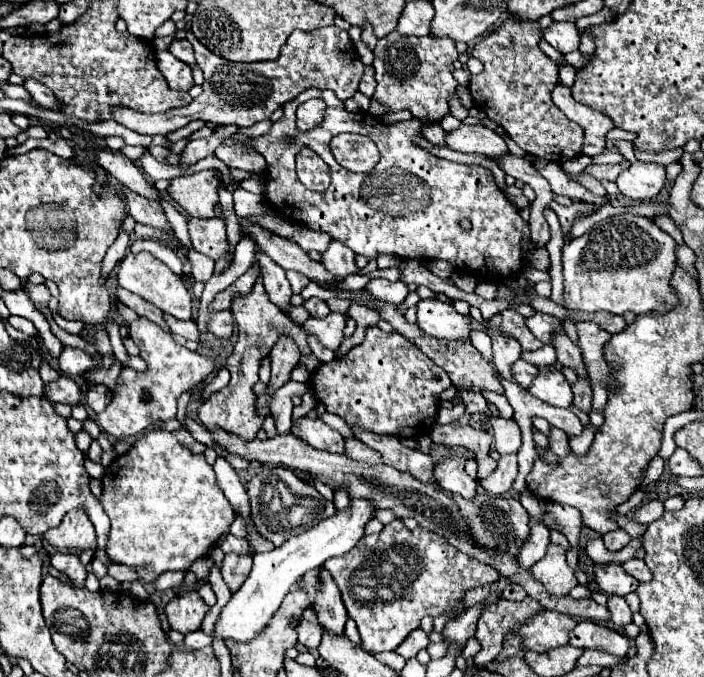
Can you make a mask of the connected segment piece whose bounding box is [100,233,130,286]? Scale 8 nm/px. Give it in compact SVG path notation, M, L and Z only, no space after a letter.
M119 233L114 243L109 247L102 261L100 283L105 286L109 273L125 257L129 247L130 237L128 234Z

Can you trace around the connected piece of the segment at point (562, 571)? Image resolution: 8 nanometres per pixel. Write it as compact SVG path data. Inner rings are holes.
M551 544L547 554L531 566L531 574L553 596L567 596L569 590L577 586L573 568L565 560L565 550L557 544Z

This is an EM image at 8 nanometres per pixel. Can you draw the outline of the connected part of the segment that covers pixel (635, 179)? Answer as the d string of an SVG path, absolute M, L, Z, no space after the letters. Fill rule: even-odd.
M637 160L619 174L615 184L619 186L623 196L635 202L645 202L645 200L653 200L663 190L665 180L667 180L665 166Z

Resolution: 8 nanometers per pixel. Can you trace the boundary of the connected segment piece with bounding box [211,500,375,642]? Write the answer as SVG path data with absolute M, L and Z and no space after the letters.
M353 500L347 512L337 510L335 516L319 522L317 526L313 526L311 530L305 530L299 536L289 538L279 548L275 548L271 552L255 554L253 570L251 570L249 578L243 582L243 586L231 596L231 600L221 610L211 636L221 638L221 640L235 640L235 642L253 640L263 630L263 626L267 626L267 622L271 620L275 610L281 606L281 602L287 596L287 592L291 590L291 586L303 574L319 568L329 558L347 554L359 542L359 538L363 536L363 528L365 528L367 520L371 520L373 512L375 512L373 504L369 504L365 500Z

